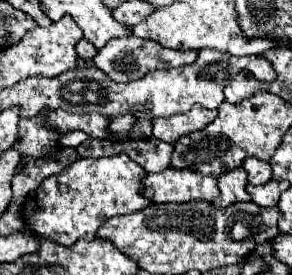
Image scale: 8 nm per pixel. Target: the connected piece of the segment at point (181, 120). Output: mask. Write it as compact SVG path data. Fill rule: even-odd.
M195 105L187 113L153 119L153 135L165 143L175 143L179 137L207 127L215 117L217 117L217 111Z

